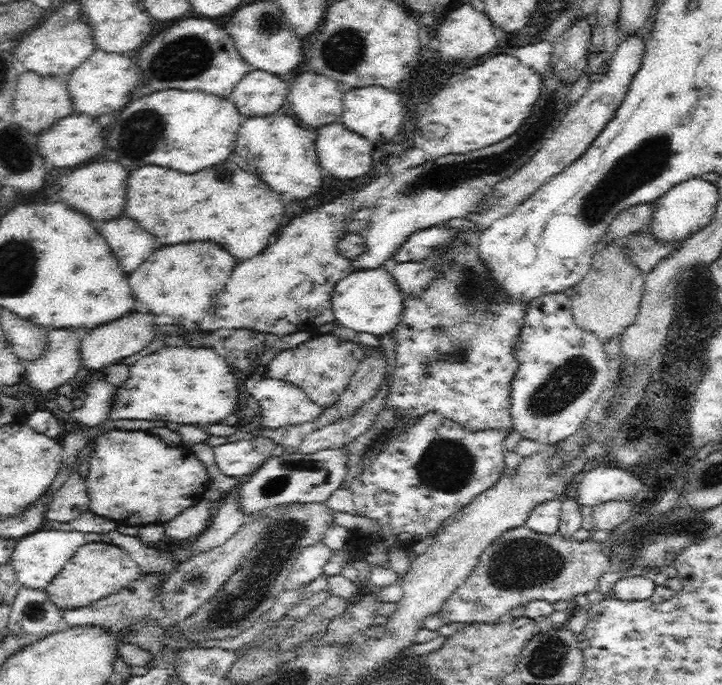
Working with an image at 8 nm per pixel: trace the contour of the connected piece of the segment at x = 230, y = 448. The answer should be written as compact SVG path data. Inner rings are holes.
M255 437L254 440L238 440L212 446L214 460L220 472L235 479L245 479L258 470L269 458L276 444L266 437Z

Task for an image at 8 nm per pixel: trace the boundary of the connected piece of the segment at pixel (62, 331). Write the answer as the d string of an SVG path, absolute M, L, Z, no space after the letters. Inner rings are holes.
M50 327L50 348L44 358L24 365L25 377L41 392L55 389L71 381L81 366L80 340L82 329Z

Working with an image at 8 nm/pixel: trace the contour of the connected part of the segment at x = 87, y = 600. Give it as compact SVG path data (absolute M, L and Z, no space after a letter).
M100 541L90 542L76 549L72 558L62 566L60 572L43 590L54 607L63 612L78 610L121 592L130 582L136 580L141 572L140 566L124 548Z

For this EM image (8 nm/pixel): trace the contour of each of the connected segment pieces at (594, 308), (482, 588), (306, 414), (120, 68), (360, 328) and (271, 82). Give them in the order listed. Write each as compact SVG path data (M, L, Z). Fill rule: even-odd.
M623 239L622 242L606 242L594 254L590 271L573 286L574 295L571 296L571 309L576 322L591 330L604 343L610 338L622 334L624 328L634 322L645 287L646 275L636 263L636 259L632 258L626 239Z
M525 526L516 527L502 533L502 536L486 549L481 555L477 570L471 578L460 586L444 603L443 611L447 624L456 623L494 623L496 620L508 618L508 613L518 605L525 606L537 599L555 603L560 600L573 599L577 594L586 594L596 588L598 578L607 572L608 559L599 552L599 537L594 542L564 542L556 534L536 534Z
M256 372L252 374L254 378L246 380L246 390L250 395L258 400L261 405L261 430L276 430L276 428L288 428L288 426L302 426L306 422L314 422L322 412L324 405L314 402L308 393L289 382L280 380L264 380Z
M96 49L80 66L74 67L65 74L67 86L72 98L74 112L88 112L88 114L102 114L108 110L119 112L130 102L130 92L134 92L138 80L138 64L124 56L121 52L108 52Z
M356 267L332 287L329 301L336 326L344 326L358 333L369 332L378 337L397 325L404 298L392 275L385 269Z
M251 68L234 86L228 98L236 104L242 116L248 117L276 112L280 106L286 106L288 93L289 86L276 74Z

